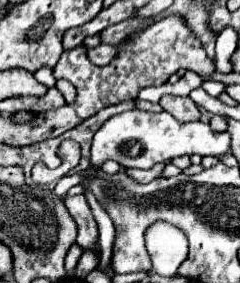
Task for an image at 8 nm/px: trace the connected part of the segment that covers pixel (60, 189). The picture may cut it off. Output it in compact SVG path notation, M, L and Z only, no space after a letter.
M81 171L73 175L66 175L62 177L56 184L53 192L59 197L64 197L67 194L67 191L75 185L79 185L83 181L83 174L86 176L85 172Z

